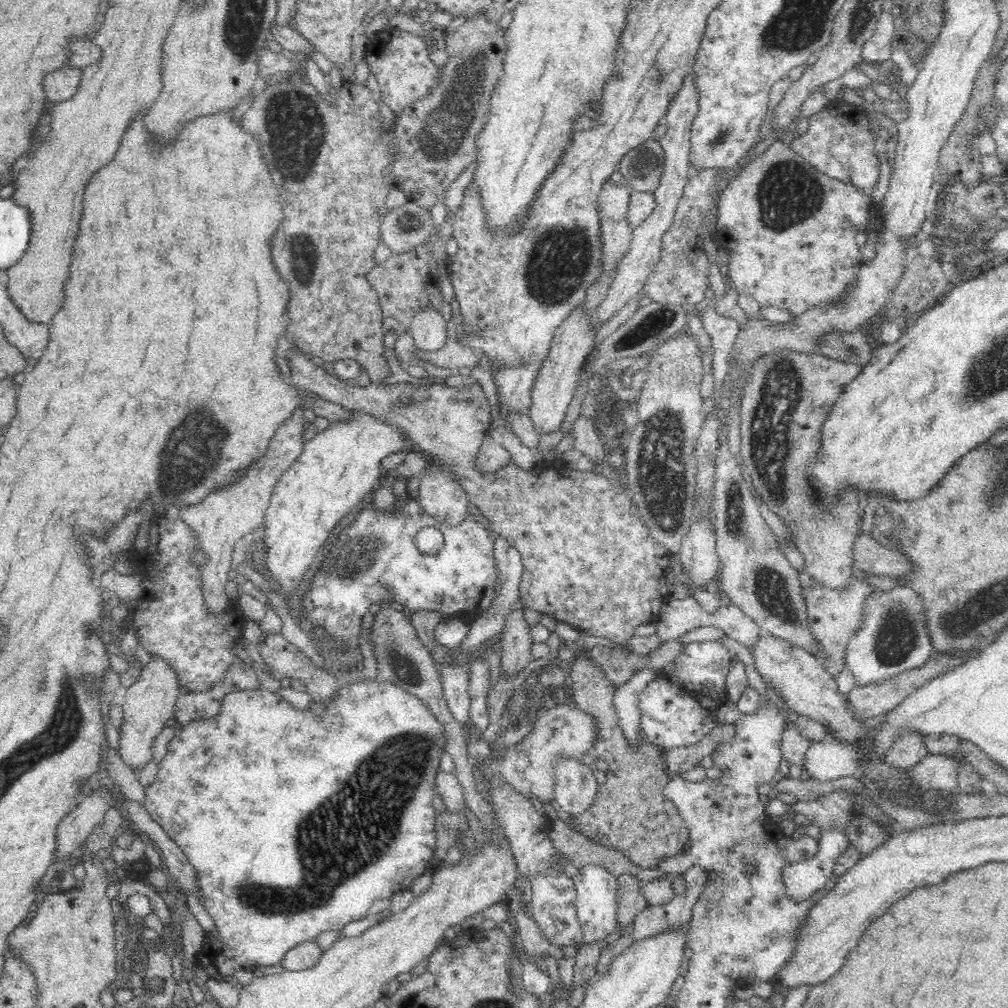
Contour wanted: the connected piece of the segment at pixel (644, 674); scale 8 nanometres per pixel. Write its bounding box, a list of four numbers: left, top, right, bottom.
[613,669,658,748]

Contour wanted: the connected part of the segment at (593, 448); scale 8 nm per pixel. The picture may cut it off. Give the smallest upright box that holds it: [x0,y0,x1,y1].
[571,415,608,464]

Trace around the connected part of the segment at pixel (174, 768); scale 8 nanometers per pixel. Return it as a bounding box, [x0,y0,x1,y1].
[143,678,446,982]

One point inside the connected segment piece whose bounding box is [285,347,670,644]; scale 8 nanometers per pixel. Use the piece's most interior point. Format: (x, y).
(587, 561)

